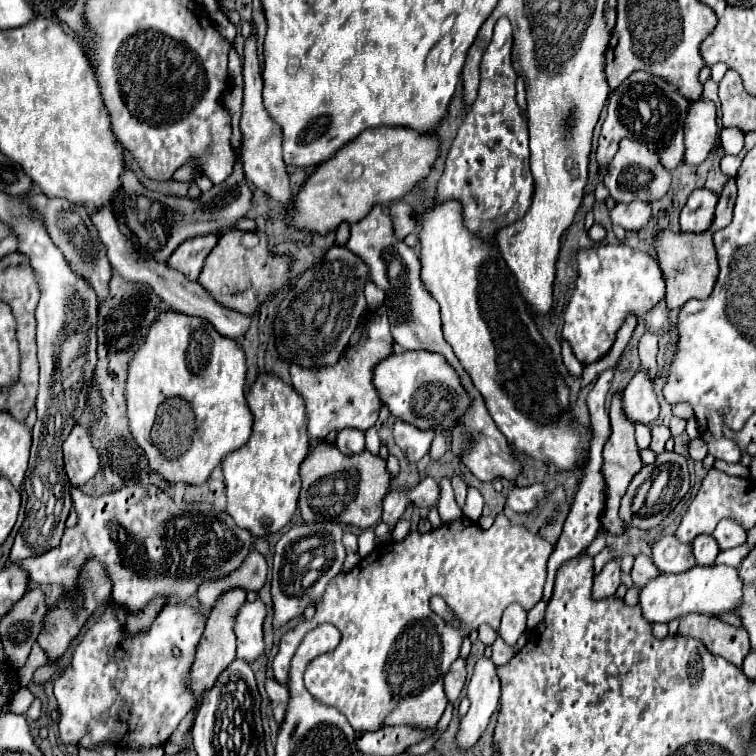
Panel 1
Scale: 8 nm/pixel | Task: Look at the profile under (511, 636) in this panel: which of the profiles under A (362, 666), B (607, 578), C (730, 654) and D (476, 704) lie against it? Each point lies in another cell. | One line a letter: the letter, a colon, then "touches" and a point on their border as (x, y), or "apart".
A: touches (506, 607)
B: apart
C: apart
D: apart

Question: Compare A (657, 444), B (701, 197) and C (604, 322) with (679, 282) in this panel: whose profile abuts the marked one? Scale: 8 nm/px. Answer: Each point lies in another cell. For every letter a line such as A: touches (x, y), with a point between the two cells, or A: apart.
A: apart
B: touches (693, 232)
C: touches (662, 277)

